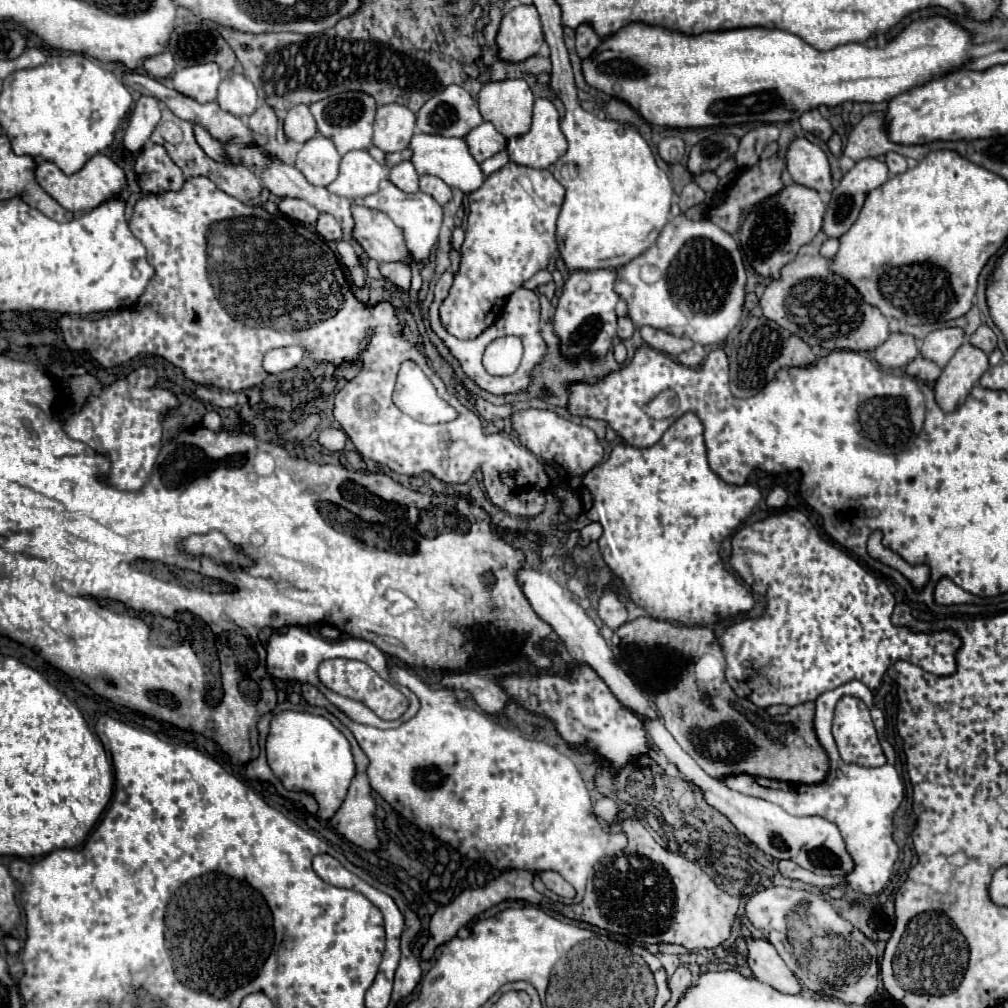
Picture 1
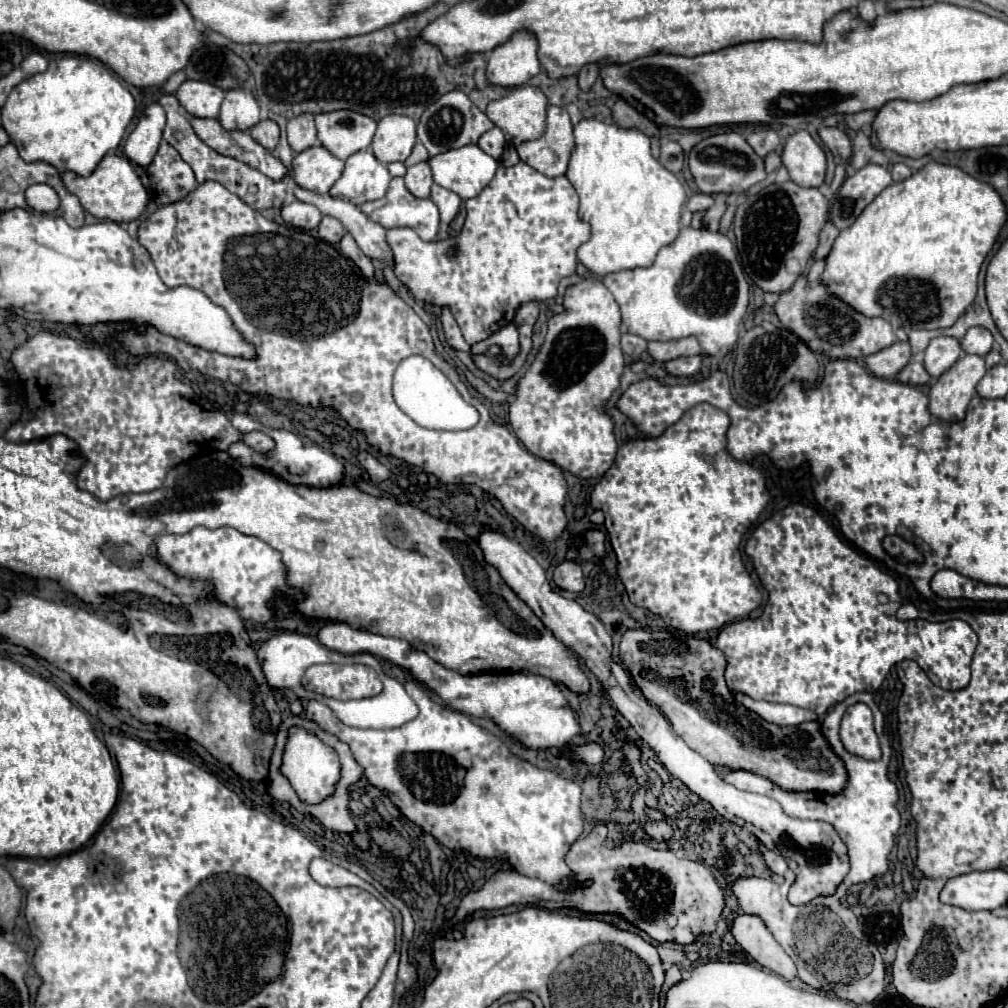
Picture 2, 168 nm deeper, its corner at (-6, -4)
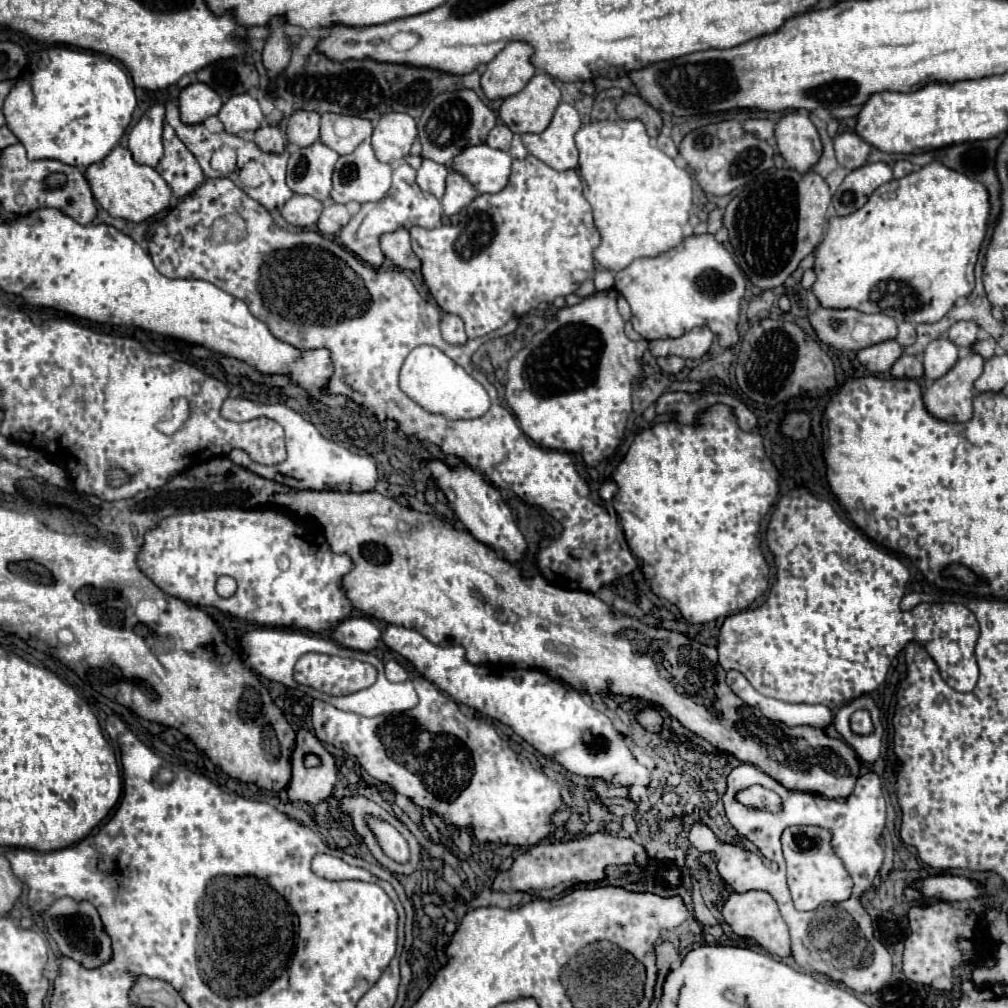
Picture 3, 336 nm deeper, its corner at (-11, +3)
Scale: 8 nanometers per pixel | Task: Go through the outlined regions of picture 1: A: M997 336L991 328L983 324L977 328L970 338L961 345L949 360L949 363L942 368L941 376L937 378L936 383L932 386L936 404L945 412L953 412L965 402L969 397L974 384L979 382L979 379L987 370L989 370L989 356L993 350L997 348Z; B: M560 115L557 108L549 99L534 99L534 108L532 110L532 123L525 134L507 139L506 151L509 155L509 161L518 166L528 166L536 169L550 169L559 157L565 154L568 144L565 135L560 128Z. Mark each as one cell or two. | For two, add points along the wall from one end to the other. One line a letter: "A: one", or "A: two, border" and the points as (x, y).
A: two, border (968, 338), (971, 343), (979, 347), (987, 355)
B: one

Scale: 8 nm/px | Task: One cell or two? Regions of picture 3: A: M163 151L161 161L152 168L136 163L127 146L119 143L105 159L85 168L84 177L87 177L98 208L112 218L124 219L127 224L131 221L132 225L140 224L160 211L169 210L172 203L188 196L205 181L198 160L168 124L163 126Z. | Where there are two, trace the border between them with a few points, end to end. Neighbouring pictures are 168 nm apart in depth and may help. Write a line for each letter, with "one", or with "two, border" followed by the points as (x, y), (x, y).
A: two, border (155, 167), (155, 170), (170, 189), (170, 199), (172, 202)

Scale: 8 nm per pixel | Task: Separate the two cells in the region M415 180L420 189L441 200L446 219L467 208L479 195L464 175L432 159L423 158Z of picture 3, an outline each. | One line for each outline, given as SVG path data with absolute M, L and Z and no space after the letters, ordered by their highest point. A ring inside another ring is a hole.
M423 158L420 168L417 169L415 180L420 189L431 193L438 200L444 196L445 179L450 168L436 163L432 159Z
M450 169L445 179L444 196L441 198L446 219L453 217L463 208L467 208L478 195L479 193L471 185L471 181L468 181L461 173Z

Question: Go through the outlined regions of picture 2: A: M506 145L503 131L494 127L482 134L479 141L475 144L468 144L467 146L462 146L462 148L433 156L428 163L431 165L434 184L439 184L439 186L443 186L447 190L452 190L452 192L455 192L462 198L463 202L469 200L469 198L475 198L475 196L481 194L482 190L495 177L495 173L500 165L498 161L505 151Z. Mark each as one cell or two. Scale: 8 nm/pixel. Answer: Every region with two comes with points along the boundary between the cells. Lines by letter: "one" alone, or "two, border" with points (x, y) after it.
A: two, border (477, 143), (485, 152), (498, 160)

